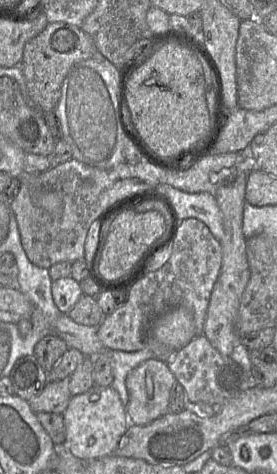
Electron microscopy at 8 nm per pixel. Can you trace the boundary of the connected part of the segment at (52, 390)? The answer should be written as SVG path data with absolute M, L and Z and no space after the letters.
M68 379L47 381L42 392L31 398L28 404L35 414L40 412L62 414L66 410L71 397Z

